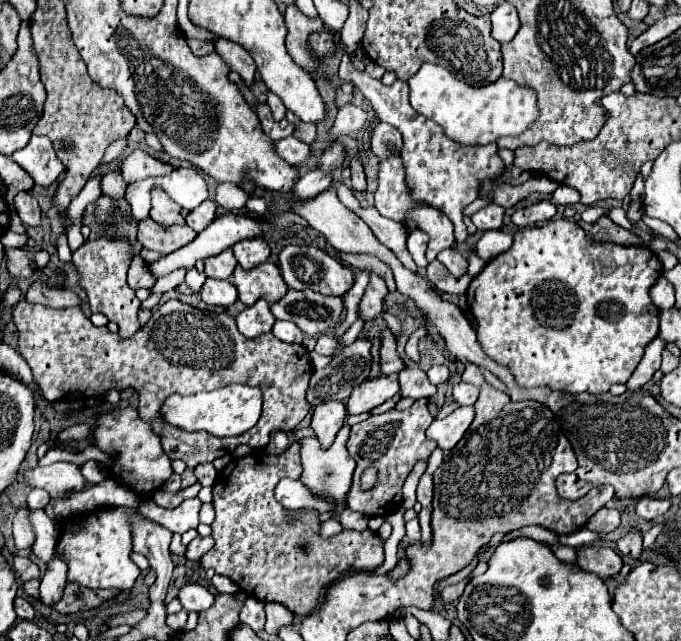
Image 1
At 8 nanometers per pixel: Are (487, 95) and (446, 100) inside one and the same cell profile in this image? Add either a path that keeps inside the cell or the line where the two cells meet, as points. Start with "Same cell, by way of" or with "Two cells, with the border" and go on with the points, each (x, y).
Same cell, by way of (463, 107)

